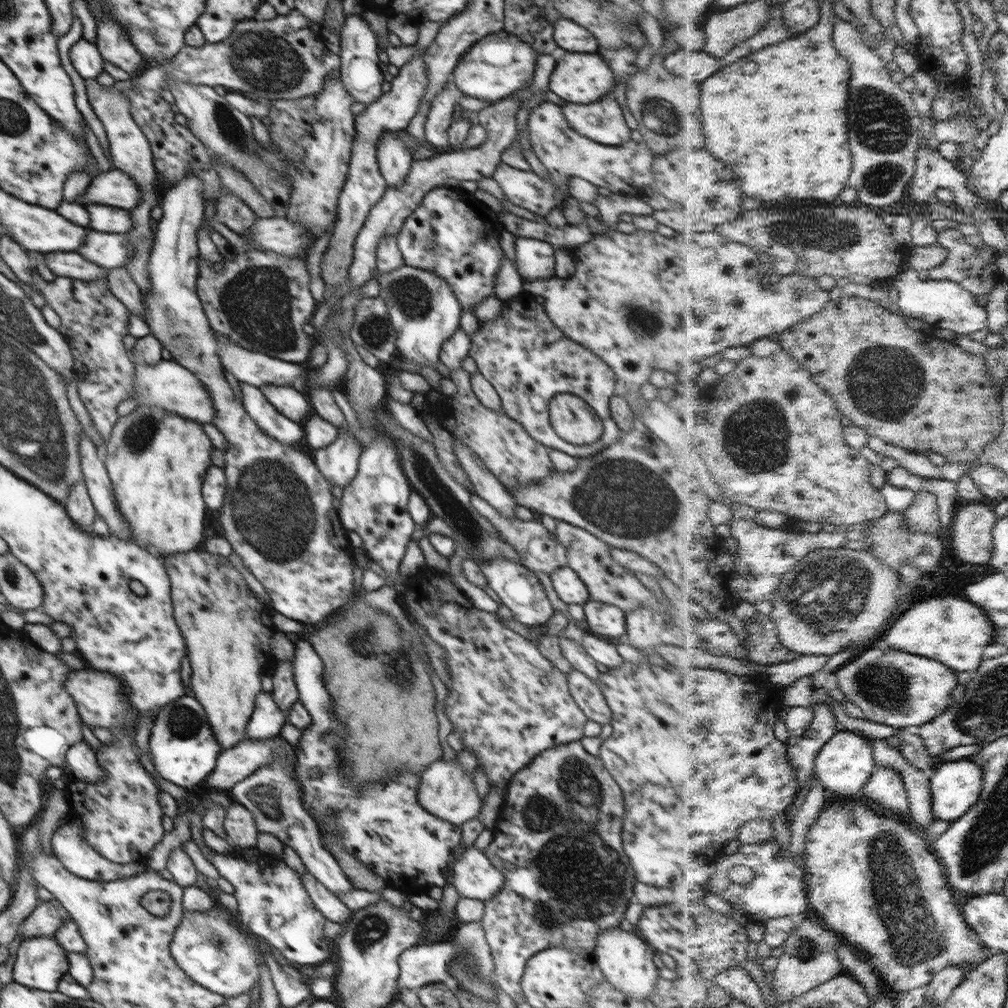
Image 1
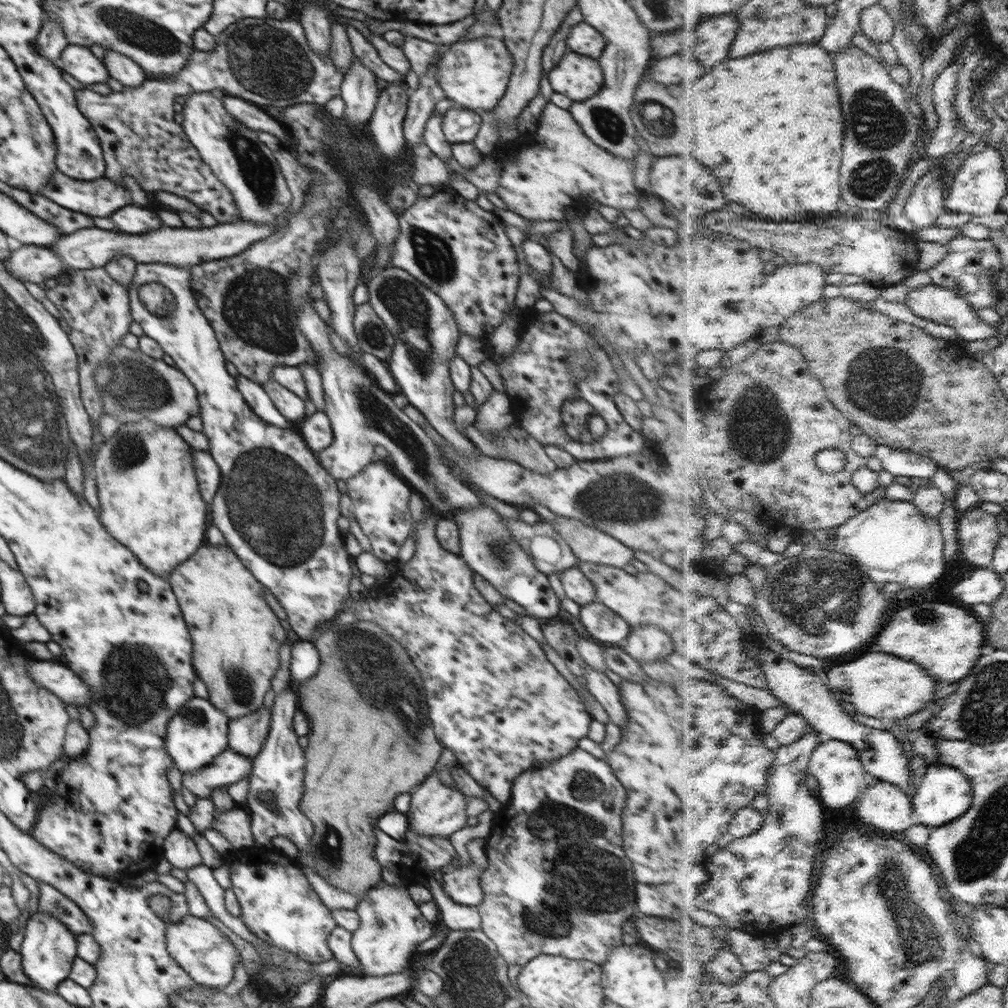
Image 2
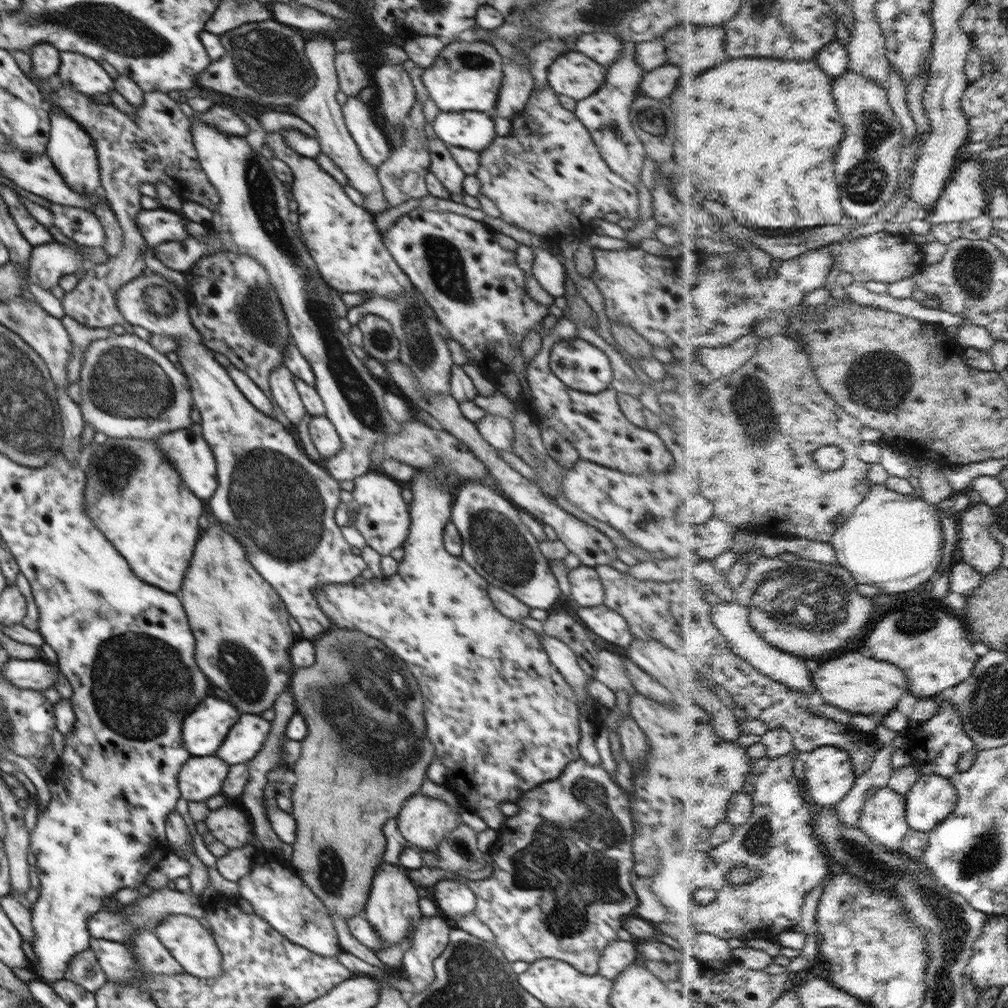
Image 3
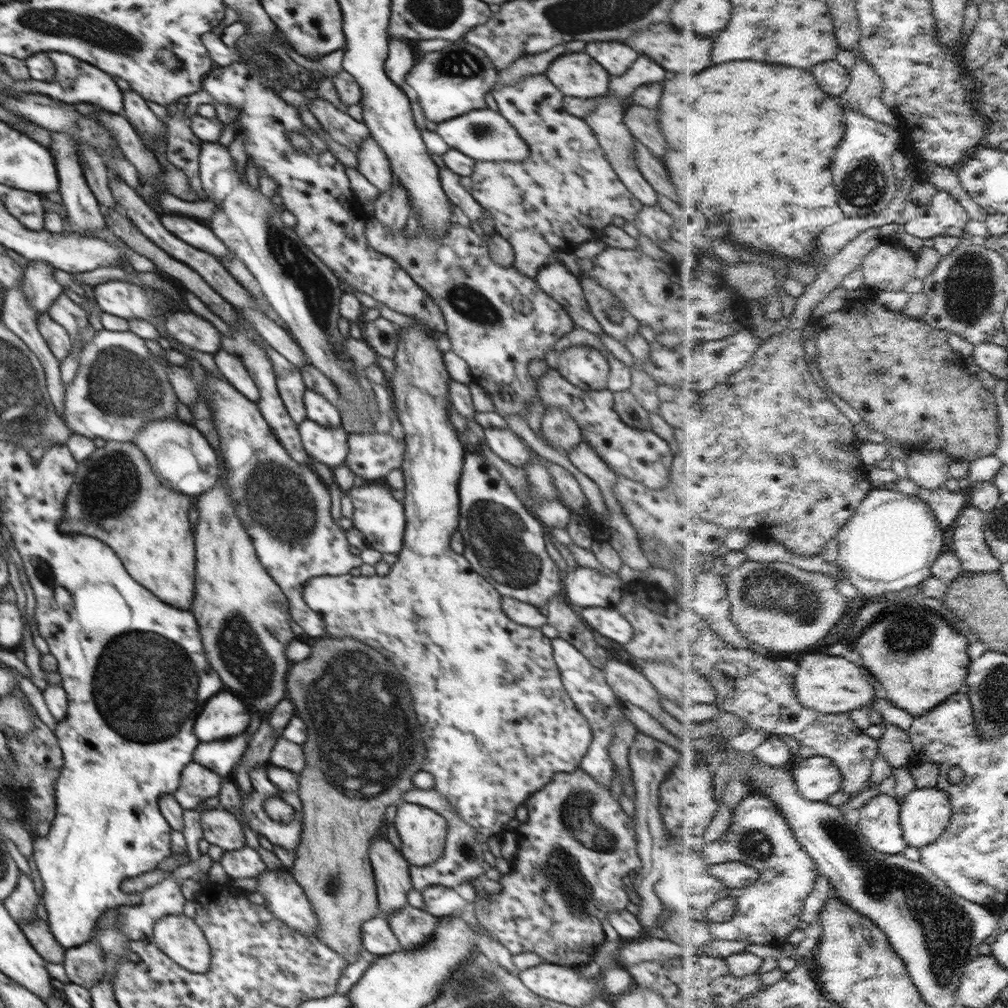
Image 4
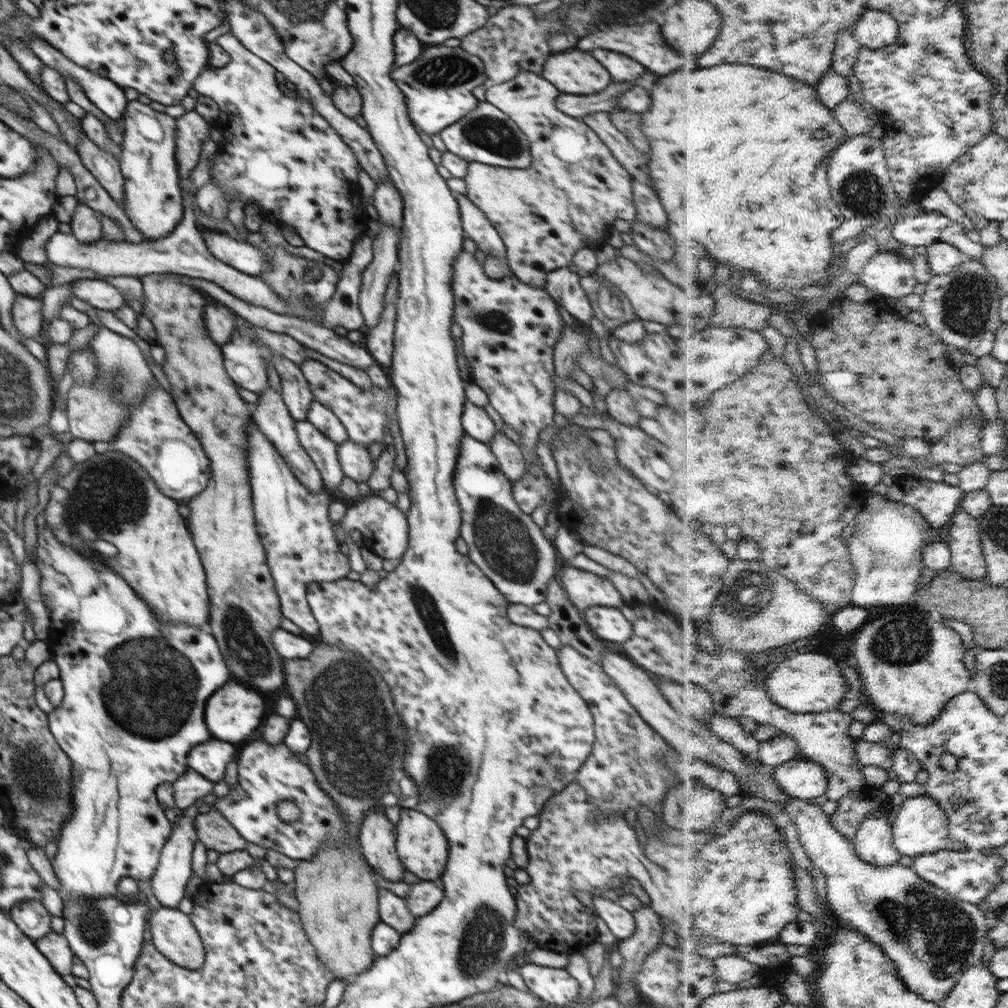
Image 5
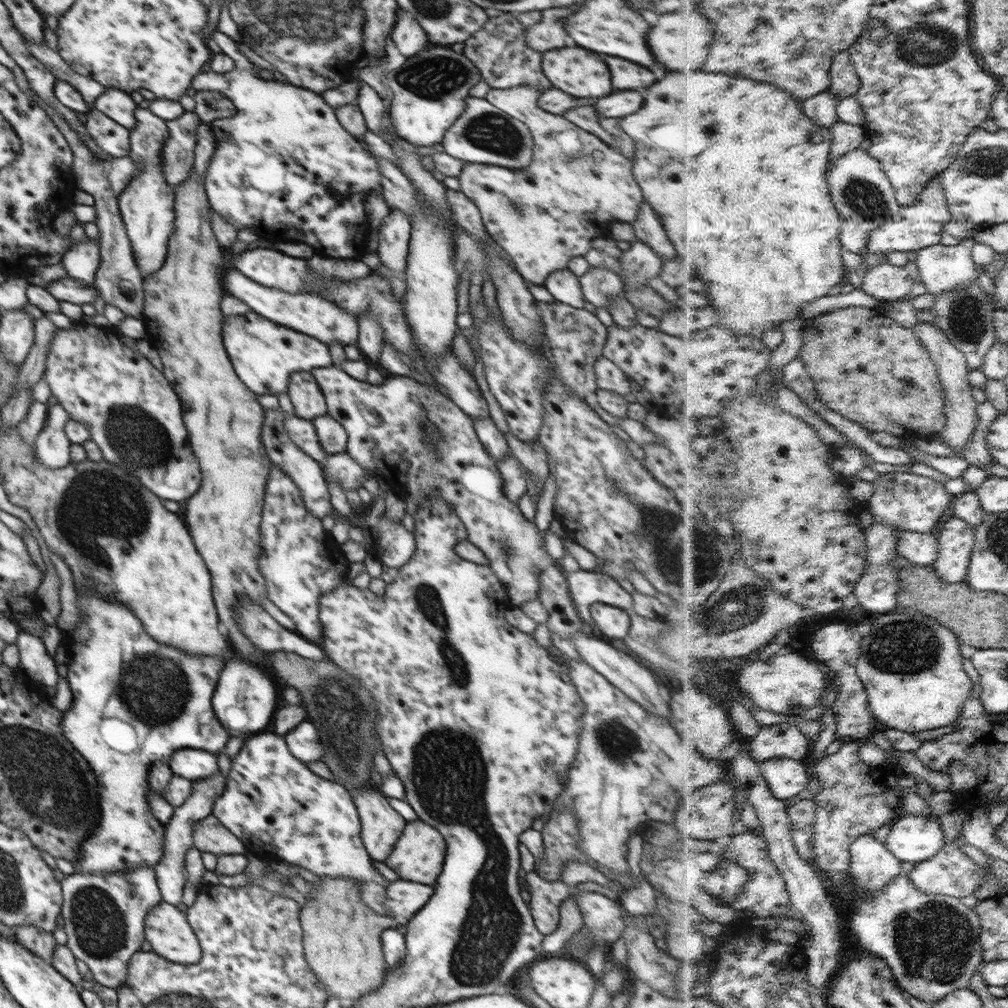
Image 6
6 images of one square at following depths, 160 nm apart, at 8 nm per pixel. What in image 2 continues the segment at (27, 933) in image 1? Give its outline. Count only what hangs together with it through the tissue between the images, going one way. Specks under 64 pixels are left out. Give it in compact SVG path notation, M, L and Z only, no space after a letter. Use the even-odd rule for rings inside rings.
M38 882L38 887L40 893L38 911L54 915L75 935L91 934L93 924L73 900L44 882Z

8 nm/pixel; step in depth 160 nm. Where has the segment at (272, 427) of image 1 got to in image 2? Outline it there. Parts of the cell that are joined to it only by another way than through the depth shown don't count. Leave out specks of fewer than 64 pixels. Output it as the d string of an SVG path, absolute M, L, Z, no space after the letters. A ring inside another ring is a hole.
M240 374L235 376L235 381L246 404L261 418L262 422L283 429L290 428L290 420L274 407L268 394L262 389L262 385Z

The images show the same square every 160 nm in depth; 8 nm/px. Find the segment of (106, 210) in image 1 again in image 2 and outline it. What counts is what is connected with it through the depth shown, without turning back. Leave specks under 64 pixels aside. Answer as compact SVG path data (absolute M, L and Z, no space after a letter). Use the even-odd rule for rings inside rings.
M136 204L120 207L108 217L121 232L128 234L146 234L164 226L158 212L152 212Z

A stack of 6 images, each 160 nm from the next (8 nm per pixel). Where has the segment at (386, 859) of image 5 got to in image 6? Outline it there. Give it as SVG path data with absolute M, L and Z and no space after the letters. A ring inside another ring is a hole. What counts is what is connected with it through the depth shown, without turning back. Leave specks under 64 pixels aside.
M358 787L353 793L364 846L372 859L385 863L407 821L390 806L378 787Z

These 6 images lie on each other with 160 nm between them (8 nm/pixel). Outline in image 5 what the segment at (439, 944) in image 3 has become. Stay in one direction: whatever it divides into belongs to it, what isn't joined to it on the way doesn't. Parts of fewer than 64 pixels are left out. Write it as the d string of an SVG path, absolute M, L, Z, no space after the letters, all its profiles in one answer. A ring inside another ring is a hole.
M381 887L377 890L377 895L379 915L382 922L397 930L401 935L413 929L417 917L408 910L404 898Z

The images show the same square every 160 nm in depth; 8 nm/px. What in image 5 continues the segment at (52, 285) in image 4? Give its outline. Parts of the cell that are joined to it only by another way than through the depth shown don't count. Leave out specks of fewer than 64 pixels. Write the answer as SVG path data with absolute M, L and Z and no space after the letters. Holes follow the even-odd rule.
M46 290L40 293L40 297L28 297L16 294L16 301L12 305L11 318L14 322L14 329L24 337L24 339L35 339L38 338L40 333L43 331L43 318L42 317L42 295Z

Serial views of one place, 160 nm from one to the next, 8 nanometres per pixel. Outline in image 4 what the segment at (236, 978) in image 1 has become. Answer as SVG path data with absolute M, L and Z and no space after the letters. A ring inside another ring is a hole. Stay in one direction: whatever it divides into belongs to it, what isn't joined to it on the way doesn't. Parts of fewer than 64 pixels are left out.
M182 914L160 917L155 923L150 941L170 960L196 974L210 968L210 947L195 920Z

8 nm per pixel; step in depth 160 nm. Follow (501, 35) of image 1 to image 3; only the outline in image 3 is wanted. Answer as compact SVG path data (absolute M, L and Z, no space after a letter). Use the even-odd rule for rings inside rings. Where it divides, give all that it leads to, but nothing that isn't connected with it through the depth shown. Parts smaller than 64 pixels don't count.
M462 38L452 43L446 43L445 47L440 51L440 54L436 56L434 63L424 67L424 71L421 75L422 84L424 84L426 90L428 90L430 98L432 98L434 104L436 104L438 110L442 112L468 110L490 113L494 110L497 103L497 94L502 84L504 76L503 66L506 61L507 59L502 58L490 42L478 40L472 40L472 42L470 42L470 40Z

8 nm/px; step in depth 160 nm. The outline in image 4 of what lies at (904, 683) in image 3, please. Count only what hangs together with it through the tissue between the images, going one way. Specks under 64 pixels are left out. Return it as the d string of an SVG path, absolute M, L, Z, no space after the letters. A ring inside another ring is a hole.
M808 654L802 662L798 662L795 688L797 697L804 706L830 714L852 712L856 708L870 706L876 700L876 688L866 676L869 670L858 666L856 662L850 662L842 656L830 656L830 654Z

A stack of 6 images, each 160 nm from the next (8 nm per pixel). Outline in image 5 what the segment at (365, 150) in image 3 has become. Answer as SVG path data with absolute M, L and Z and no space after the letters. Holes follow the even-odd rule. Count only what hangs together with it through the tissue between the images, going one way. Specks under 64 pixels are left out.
M390 178L375 180L377 187L373 194L373 206L378 212L378 221L388 226L401 228L403 225L403 198Z

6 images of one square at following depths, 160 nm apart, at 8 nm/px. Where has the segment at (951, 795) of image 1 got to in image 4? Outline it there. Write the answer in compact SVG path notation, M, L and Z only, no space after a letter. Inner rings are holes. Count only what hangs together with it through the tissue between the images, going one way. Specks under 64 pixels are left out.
M940 786L914 789L903 801L902 826L907 843L921 849L934 844L953 822L950 794Z

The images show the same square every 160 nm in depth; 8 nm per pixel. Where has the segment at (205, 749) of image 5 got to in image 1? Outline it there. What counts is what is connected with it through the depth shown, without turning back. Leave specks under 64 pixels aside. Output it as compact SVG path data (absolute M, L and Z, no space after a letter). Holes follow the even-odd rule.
M270 692L257 694L255 709L246 723L245 740L267 740L281 733L285 714L278 708Z

